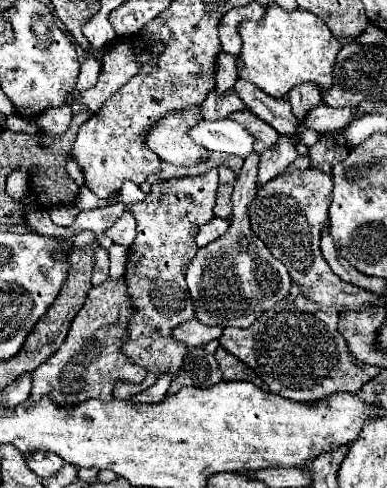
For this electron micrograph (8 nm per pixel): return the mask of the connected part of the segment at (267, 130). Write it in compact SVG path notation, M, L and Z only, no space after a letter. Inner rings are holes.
M235 111L235 115L231 115L231 119L241 123L243 127L247 127L247 131L251 131L251 135L255 135L255 147L253 149L259 153L263 153L267 147L271 147L279 137L279 133L271 125L261 121L251 111Z

